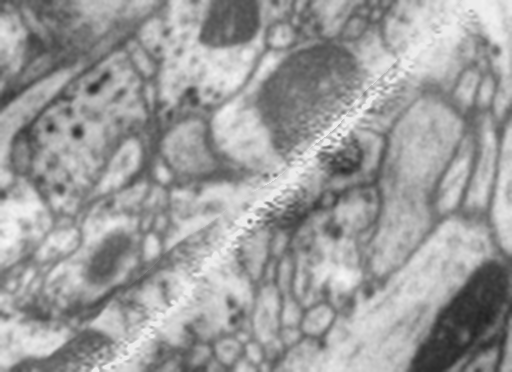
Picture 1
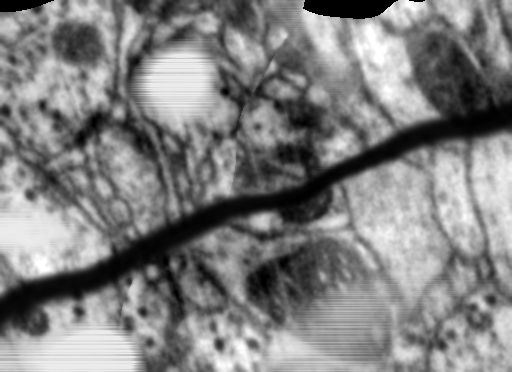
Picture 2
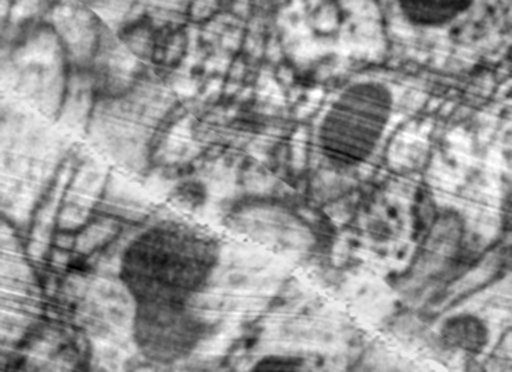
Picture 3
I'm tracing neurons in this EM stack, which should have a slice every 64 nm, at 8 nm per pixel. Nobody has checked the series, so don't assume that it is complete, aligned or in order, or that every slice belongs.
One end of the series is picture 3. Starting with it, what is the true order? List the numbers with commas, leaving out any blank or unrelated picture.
3, 1, 2

